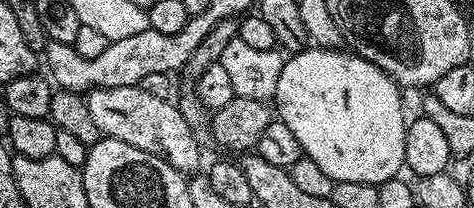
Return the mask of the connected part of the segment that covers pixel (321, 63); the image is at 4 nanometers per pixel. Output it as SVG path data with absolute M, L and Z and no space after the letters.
M303 49L291 54L282 64L273 98L273 102L278 103L276 115L281 123L292 129L296 141L300 141L303 156L316 161L335 183L360 181L377 185L395 178L406 161L408 119L402 116L403 92L377 65L357 53L345 55L344 52L342 49Z

